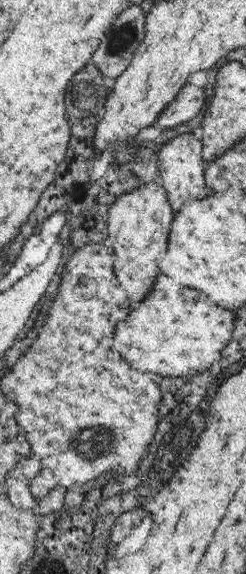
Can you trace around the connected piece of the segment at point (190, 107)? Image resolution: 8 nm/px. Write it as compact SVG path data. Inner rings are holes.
M186 84L177 94L177 98L157 116L157 120L151 126L159 128L171 128L193 120L201 108L207 104L207 94L203 87Z

